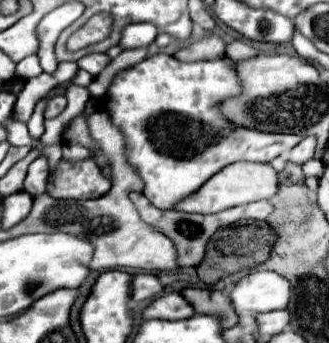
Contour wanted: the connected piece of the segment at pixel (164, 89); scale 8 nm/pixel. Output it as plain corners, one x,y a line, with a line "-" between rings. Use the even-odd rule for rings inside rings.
154,54
140,64
122,70
112,80
104,98
96,100
96,106
110,116
110,122
122,132
124,152
128,164
144,182
144,196
162,210
172,210
176,202
198,190
210,176
234,162
270,162
282,152
294,148
302,136
294,134
264,134
248,128
234,128
226,122
218,106
224,98
236,96
240,84
230,58
210,62
180,62
168,54

